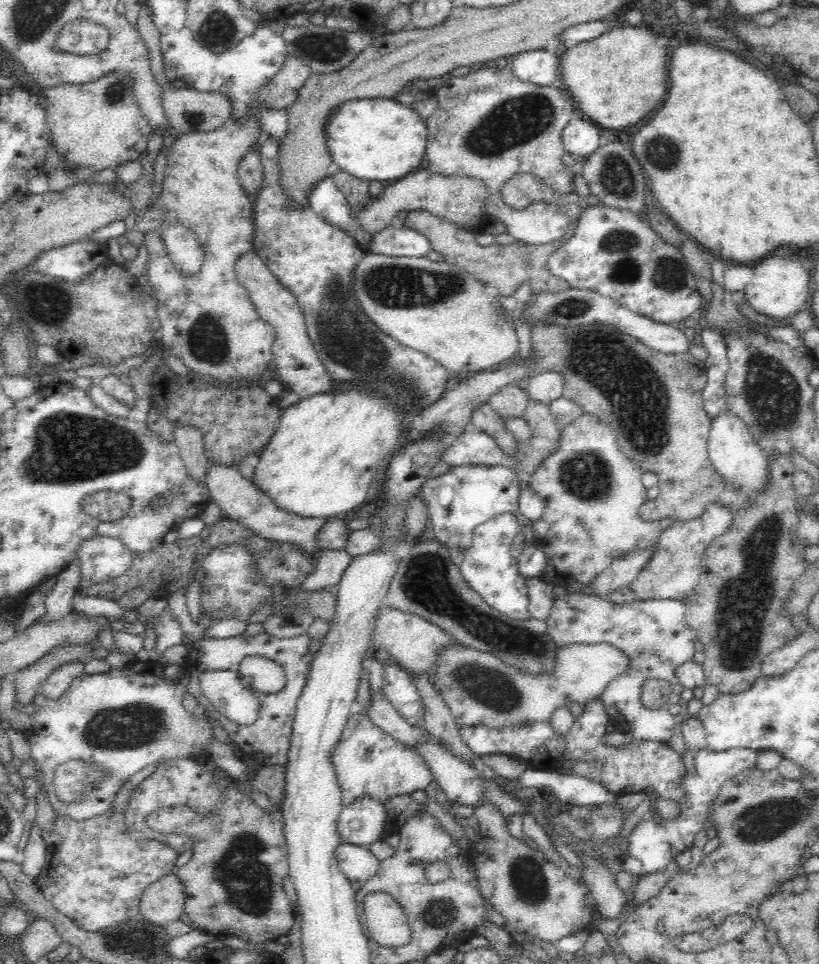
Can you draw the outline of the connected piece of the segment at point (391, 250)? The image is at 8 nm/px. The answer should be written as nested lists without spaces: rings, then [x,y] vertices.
[[[406,225],[402,228],[388,226],[372,237],[368,250],[386,256],[423,257],[430,250],[430,241]]]

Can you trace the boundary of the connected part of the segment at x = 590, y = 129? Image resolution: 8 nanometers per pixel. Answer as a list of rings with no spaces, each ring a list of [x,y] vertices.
[[[572,119],[562,133],[562,142],[566,152],[576,160],[584,160],[590,156],[598,147],[602,128],[594,126],[595,123],[583,119]]]

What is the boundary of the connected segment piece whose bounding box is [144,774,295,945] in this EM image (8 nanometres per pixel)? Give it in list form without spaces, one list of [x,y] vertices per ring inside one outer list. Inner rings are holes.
[[[228,774],[221,778],[221,786],[225,788],[225,791],[223,792],[223,798],[225,799],[217,808],[217,811],[209,817],[198,817],[198,815],[188,807],[166,807],[165,809],[155,810],[154,812],[151,812],[151,814],[148,814],[148,816],[145,816],[144,823],[146,823],[146,826],[152,829],[152,831],[160,832],[162,834],[182,834],[193,840],[193,855],[186,864],[179,866],[177,873],[178,879],[180,879],[182,885],[184,885],[185,900],[183,915],[186,915],[187,919],[194,922],[194,924],[205,928],[205,931],[215,933],[219,937],[238,937],[239,939],[254,945],[264,943],[265,941],[276,942],[286,936],[286,934],[294,928],[295,923],[291,900],[288,899],[282,886],[282,879],[289,874],[286,841],[284,840],[284,835],[282,835],[282,826],[284,826],[284,823],[273,815],[264,813],[258,804],[250,799],[250,796],[238,791],[238,787],[236,787],[237,782],[238,780]]]

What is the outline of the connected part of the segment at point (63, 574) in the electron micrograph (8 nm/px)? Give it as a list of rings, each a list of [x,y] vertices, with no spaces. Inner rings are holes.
[[[74,560],[57,574],[57,581],[53,586],[53,590],[46,594],[45,614],[33,623],[49,625],[63,619],[68,616],[68,613],[74,611],[71,600],[77,592],[76,587],[79,580],[79,561]]]

